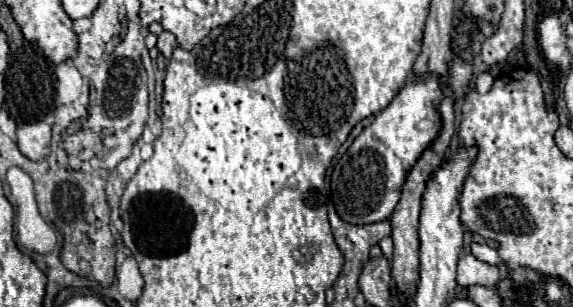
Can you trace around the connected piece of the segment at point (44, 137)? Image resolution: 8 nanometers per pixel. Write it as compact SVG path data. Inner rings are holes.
M45 121L33 125L17 125L19 151L31 161L41 161L51 153L51 127Z

